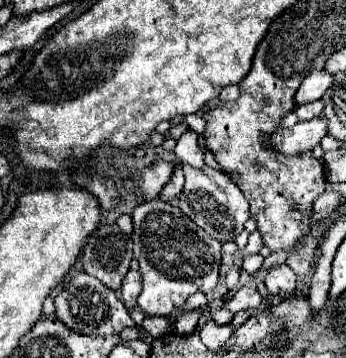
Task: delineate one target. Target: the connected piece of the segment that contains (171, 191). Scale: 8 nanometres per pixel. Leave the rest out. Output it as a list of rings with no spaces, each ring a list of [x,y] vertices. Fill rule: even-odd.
[[[175,162],[175,170],[173,170],[173,178],[165,184],[165,188],[161,190],[161,200],[169,200],[171,196],[179,196],[183,190],[183,166],[181,162]]]

